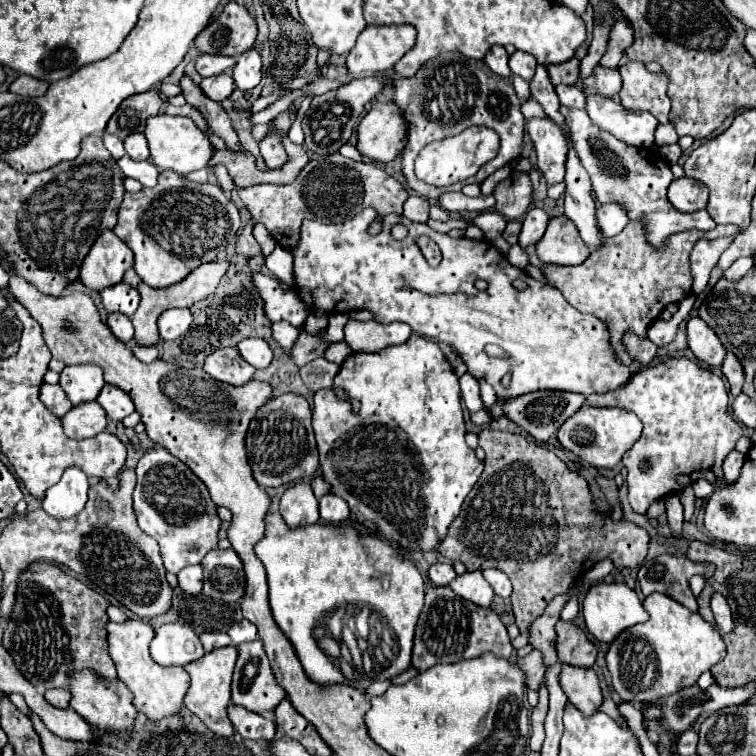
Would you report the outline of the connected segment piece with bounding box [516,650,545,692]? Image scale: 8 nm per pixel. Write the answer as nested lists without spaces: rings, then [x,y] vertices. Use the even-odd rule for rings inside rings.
[[[533,650],[524,658],[518,658],[516,663],[526,674],[527,687],[538,692],[545,674],[542,653],[539,650]]]

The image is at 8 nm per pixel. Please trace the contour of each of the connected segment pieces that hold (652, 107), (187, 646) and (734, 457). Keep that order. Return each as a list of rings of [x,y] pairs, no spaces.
[[[637,61],[621,65],[619,73],[623,77],[619,93],[623,107],[631,111],[649,111],[661,123],[669,123],[671,99],[667,95],[667,75],[653,75]]]
[[[183,623],[161,625],[151,641],[151,657],[165,667],[187,665],[203,655],[205,649],[199,641],[199,635]]]
[[[731,451],[731,453],[727,455],[727,459],[725,459],[725,463],[723,463],[723,481],[725,481],[727,485],[733,485],[733,483],[739,479],[743,461],[745,461],[745,457],[743,457],[741,453],[737,453],[737,451]]]

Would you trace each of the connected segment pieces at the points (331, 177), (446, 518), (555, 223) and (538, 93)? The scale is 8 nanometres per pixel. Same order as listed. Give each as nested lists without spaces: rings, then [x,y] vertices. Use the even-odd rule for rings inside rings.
[[[339,153],[317,157],[309,161],[297,179],[289,185],[255,185],[247,189],[237,189],[239,197],[247,205],[249,213],[253,215],[255,223],[263,223],[267,231],[275,237],[275,241],[283,249],[295,249],[299,243],[301,223],[305,219],[315,219],[313,211],[329,211],[329,213],[345,213],[345,219],[355,217],[361,209],[373,207],[379,215],[387,213],[403,213],[403,203],[409,197],[409,191],[385,173],[375,163],[357,163],[351,159],[341,157]]]
[[[413,333],[407,343],[399,347],[387,347],[387,351],[379,351],[375,355],[351,353],[343,361],[341,371],[335,377],[335,387],[343,387],[343,399],[339,399],[333,389],[323,389],[315,393],[313,407],[313,429],[317,445],[319,451],[327,453],[323,459],[319,457],[325,481],[329,481],[333,485],[333,491],[349,503],[351,519],[367,527],[371,533],[381,533],[381,537],[385,537],[387,541],[395,541],[409,551],[423,553],[437,549],[441,539],[447,535],[447,527],[459,515],[465,497],[483,471],[483,463],[465,443],[463,409],[459,403],[459,377],[447,363],[437,341]],[[351,401],[357,401],[360,405],[357,414],[353,412]]]
[[[565,215],[553,217],[549,221],[549,227],[535,245],[535,251],[543,263],[553,265],[579,265],[591,253],[583,243],[577,227]]]
[[[543,65],[537,67],[537,73],[535,73],[533,81],[531,81],[531,97],[543,107],[545,115],[563,129],[563,133],[567,137],[567,125],[563,123],[563,115],[559,113],[561,103],[559,103],[559,99],[555,95],[555,89],[553,89],[553,85],[549,81],[549,75],[547,75],[547,69]]]

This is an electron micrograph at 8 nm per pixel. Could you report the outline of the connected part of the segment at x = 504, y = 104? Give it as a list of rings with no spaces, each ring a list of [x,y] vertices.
[[[443,53],[435,59],[429,59],[413,77],[397,77],[393,81],[395,93],[391,101],[403,111],[407,121],[407,143],[401,153],[403,157],[403,175],[407,179],[409,189],[417,191],[421,197],[437,201],[445,189],[431,187],[419,181],[413,173],[413,161],[419,151],[433,141],[459,135],[465,127],[485,125],[499,133],[501,151],[499,155],[485,167],[479,169],[477,177],[471,177],[469,183],[483,183],[491,173],[501,169],[503,165],[515,161],[523,151],[523,135],[525,135],[525,117],[521,113],[521,101],[513,91],[511,79],[495,75],[483,61],[467,59],[459,53]]]

